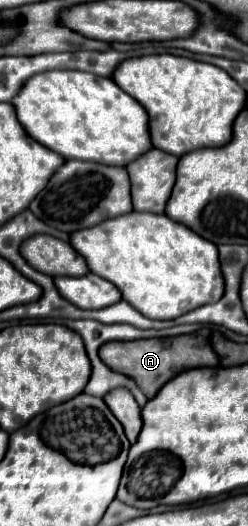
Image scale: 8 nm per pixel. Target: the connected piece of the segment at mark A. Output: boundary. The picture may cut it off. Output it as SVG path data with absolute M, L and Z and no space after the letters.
M208 329L196 331L192 335L180 335L170 339L136 339L136 341L110 341L100 347L100 359L112 369L122 371L124 375L130 375L142 393L152 399L160 387L176 377L178 373L192 369L192 367L214 367L218 365L218 359L208 343Z

